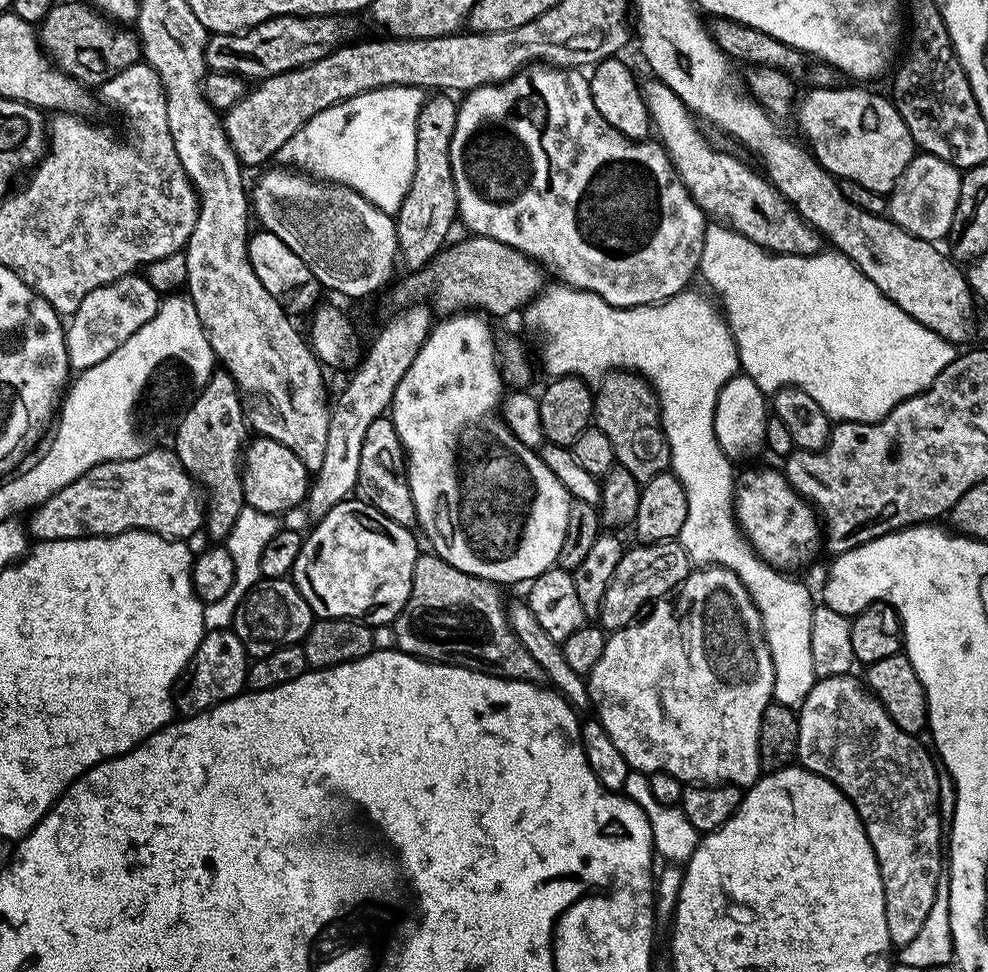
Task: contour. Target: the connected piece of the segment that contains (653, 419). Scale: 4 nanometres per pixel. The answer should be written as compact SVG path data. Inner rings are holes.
M613 370L599 381L594 392L594 427L610 438L617 464L630 470L641 482L654 478L670 464L668 437L660 425L657 404L658 397L651 383L638 372Z

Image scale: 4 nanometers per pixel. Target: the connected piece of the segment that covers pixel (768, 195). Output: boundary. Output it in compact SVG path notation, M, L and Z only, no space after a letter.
M648 78L648 81L643 81L642 91L651 127L660 135L657 136L659 143L663 144L672 159L680 181L705 214L726 222L733 232L740 232L750 238L750 242L773 254L813 256L821 251L820 233L796 213L792 203L755 167L752 169L738 157L708 144L707 138L700 133L701 125L693 119L688 107L677 98L674 90L670 90L670 86L666 86L661 80Z

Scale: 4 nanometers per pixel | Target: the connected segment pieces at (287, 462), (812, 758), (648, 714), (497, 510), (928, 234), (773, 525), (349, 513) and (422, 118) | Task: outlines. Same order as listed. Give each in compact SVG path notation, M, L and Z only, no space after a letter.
M269 436L253 439L242 453L244 478L244 503L254 510L283 514L305 503L310 487L310 473L306 466L282 442L274 442Z
M847 674L845 676L822 677L817 679L816 685L810 690L810 694L806 694L806 702L802 702L802 706L798 710L800 721L798 722L796 760L799 767L810 770L814 774L826 778L834 786L838 786L838 790L842 790L842 794L846 794L846 798L854 806L854 810L870 838L870 846L874 850L876 861L878 862L878 870L882 874L884 905L886 906L886 930L890 934L893 945L897 949L902 949L917 936L918 930L922 930L922 925L926 922L926 914L930 914L930 906L934 906L936 891L942 882L942 828L940 832L942 819L939 810L938 764L934 759L933 753L927 747L924 749L916 741L919 739L913 733L899 728L894 722L894 718L890 718L890 714L886 714L882 702L873 692L868 691L865 681L863 679L855 680L853 676L852 674Z
M700 566L689 571L688 577L678 589L678 595L680 597L676 600L676 609L663 608L663 603L660 602L653 603L650 611L643 618L609 635L606 650L602 650L602 659L594 665L594 670L590 670L586 677L591 711L596 711L593 712L595 719L600 721L606 734L610 734L610 742L614 742L618 754L626 758L631 771L645 774L665 772L688 786L735 784L741 790L747 789L762 775L758 754L758 734L762 714L766 706L773 703L772 691L774 690L774 662L770 658L770 646L764 637L764 627L762 618L758 614L758 606L754 606L740 577L727 566Z
M461 310L437 319L432 325L432 331L424 339L423 346L418 350L410 370L406 370L402 382L398 382L398 388L394 390L390 419L396 431L396 438L406 453L406 475L416 511L416 524L424 527L424 532L432 543L431 551L446 562L450 562L450 566L466 574L490 580L493 584L507 586L507 584L516 584L519 580L531 582L547 568L555 565L558 550L562 550L562 538L566 538L566 514L570 514L572 500L568 491L562 486L562 482L558 482L558 478L550 474L550 466L542 462L539 451L518 442L516 435L504 425L503 419L498 415L502 397L506 392L506 384L502 379L502 369L498 363L498 344L495 339L492 341L492 328L487 322L489 323L483 315L472 310Z
M920 152L910 162L886 200L886 215L902 230L923 240L940 242L952 230L954 214L958 210L958 198L962 190L961 169L950 162L942 162L929 152Z
M748 468L735 477L734 520L750 547L771 568L796 574L816 556L816 539L822 536L821 517L813 505L792 489L783 471Z
M349 498L343 500L338 506L334 506L330 510L330 514L326 514L321 520L315 521L312 533L307 533L304 536L304 545L298 554L298 558L294 562L290 579L296 585L297 590L302 594L302 598L306 598L306 602L310 606L313 617L316 618L346 618L351 620L353 618L366 617L369 625L389 624L391 625L396 619L396 615L406 606L406 598L410 598L410 586L412 585L412 575L414 574L414 562L418 555L416 549L416 540L412 537L414 534L412 528L403 528L398 522L394 522L390 518L386 518L386 514L382 514L377 508L363 499Z
M432 94L418 110L414 178L410 190L406 190L406 198L402 198L402 206L394 214L400 247L398 256L408 270L431 265L441 255L452 223L455 225L458 220L454 174L450 170L450 138L454 138L457 107L451 95Z

